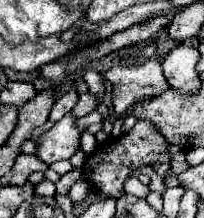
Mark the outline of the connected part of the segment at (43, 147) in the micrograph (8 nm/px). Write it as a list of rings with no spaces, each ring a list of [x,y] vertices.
[[[66,113],[50,131],[42,135],[36,147],[36,155],[40,155],[46,165],[52,165],[60,159],[70,159],[80,149],[80,131],[76,129],[76,117],[72,113]]]

